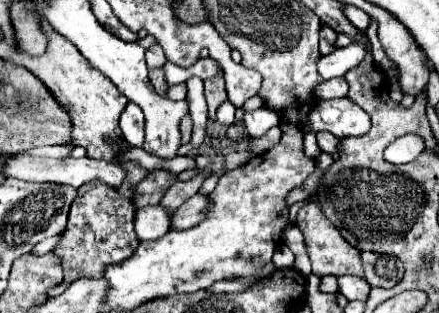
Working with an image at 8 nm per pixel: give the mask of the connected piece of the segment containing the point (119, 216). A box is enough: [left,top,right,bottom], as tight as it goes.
[53,162,147,286]

